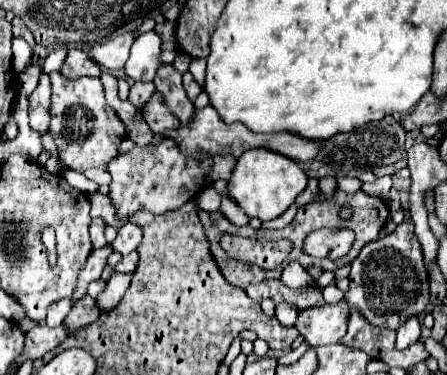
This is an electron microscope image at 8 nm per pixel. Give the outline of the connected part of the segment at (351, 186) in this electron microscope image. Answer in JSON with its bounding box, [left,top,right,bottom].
[336,177,362,193]

